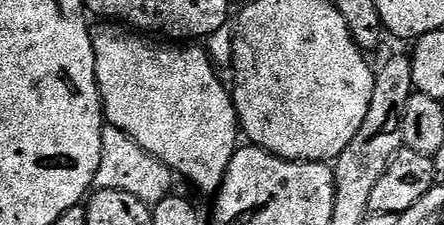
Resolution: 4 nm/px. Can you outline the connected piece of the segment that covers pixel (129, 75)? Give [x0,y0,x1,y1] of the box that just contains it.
[92,22,240,194]

